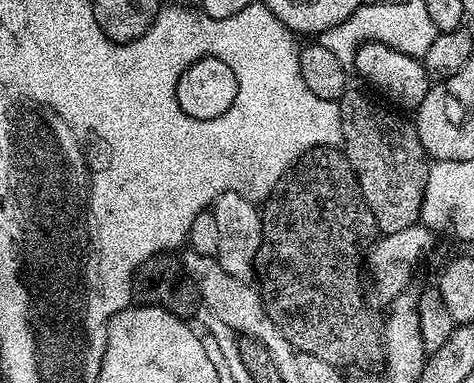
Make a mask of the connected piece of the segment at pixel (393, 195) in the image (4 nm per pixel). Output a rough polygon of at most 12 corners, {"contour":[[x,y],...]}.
{"contour":[[349,88],[342,151],[377,229],[420,220],[415,125]]}

